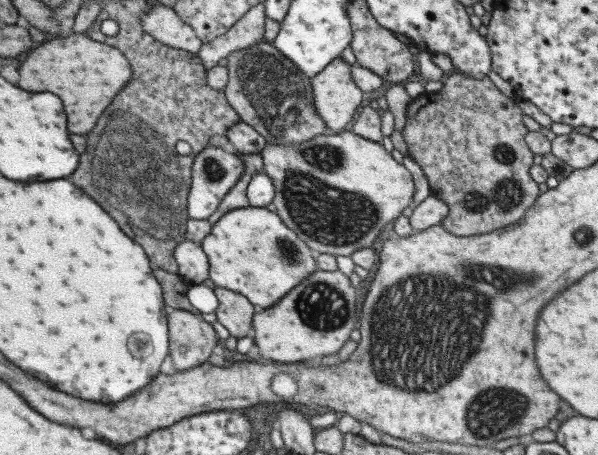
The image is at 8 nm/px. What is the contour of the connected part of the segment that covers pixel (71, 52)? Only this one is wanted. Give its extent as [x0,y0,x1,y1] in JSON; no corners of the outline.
[17,32,131,134]

